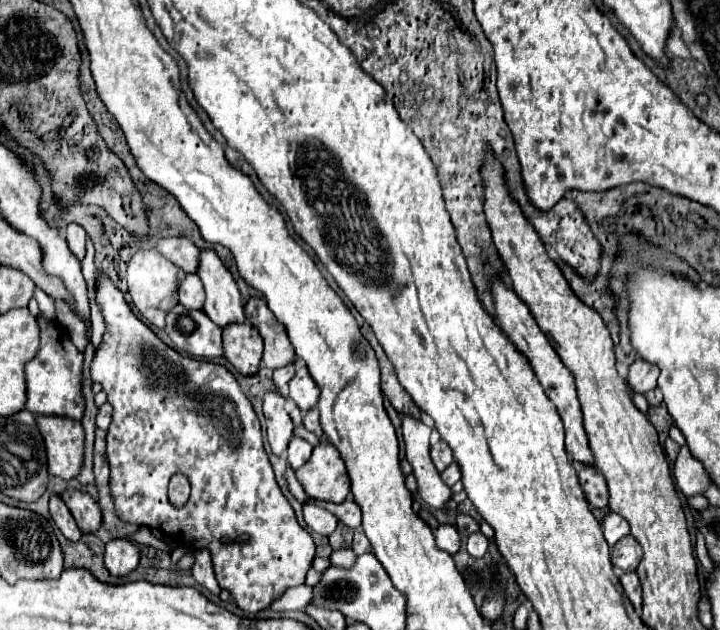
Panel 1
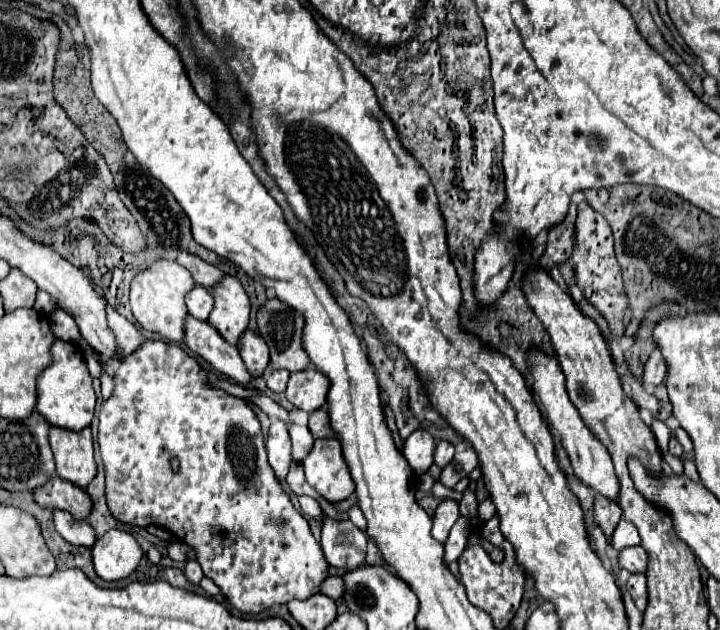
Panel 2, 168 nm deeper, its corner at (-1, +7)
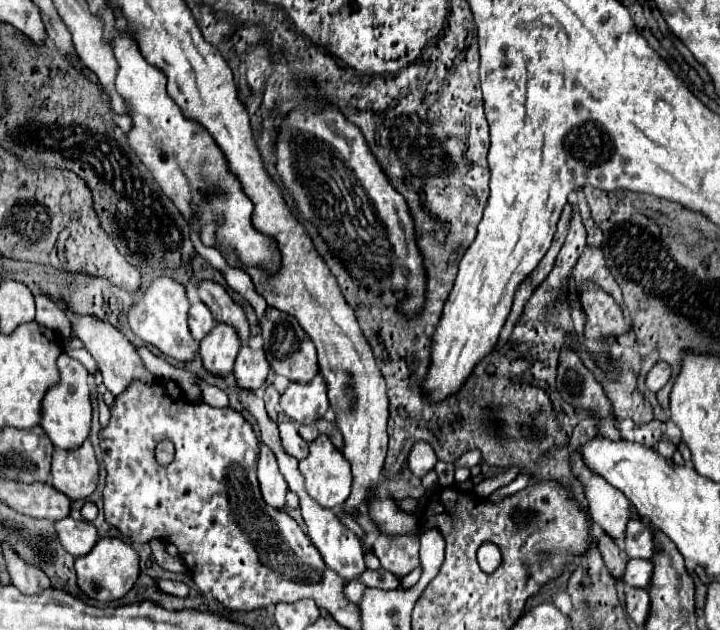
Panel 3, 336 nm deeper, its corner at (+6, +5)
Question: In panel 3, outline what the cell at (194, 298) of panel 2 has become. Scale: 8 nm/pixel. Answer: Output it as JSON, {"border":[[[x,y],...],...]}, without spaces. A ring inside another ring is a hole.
{"border":[[[194,302],[190,306],[188,312],[188,326],[192,332],[192,338],[200,342],[200,338],[204,338],[204,334],[214,326],[214,318],[208,310],[208,306],[204,306],[204,302]]]}

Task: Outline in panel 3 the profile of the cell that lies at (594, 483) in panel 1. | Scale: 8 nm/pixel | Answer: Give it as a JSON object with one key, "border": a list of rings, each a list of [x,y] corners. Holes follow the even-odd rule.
{"border":[[[606,532],[600,534],[598,538],[598,548],[600,548],[600,554],[606,562],[606,566],[610,568],[610,572],[614,574],[614,578],[622,578],[624,574],[624,566],[628,562],[628,556],[624,554],[624,550],[614,542],[614,538],[610,538]]]}

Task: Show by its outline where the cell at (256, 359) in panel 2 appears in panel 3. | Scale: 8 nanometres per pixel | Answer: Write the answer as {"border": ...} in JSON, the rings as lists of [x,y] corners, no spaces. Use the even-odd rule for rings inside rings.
{"border":[[[248,344],[240,348],[240,354],[234,364],[234,374],[240,380],[242,388],[260,390],[268,378],[268,362],[262,350],[252,350]]]}

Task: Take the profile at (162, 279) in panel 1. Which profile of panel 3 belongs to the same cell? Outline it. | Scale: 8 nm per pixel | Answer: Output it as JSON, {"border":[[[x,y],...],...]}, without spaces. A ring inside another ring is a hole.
{"border":[[[160,276],[156,280],[152,280],[152,284],[144,290],[144,294],[140,296],[140,300],[130,306],[128,310],[128,324],[132,328],[132,332],[136,336],[140,336],[146,344],[156,346],[160,352],[164,352],[166,356],[178,360],[178,362],[190,362],[196,358],[198,352],[198,342],[192,338],[190,330],[188,330],[188,296],[186,296],[186,288],[176,282],[174,278],[168,276]]]}

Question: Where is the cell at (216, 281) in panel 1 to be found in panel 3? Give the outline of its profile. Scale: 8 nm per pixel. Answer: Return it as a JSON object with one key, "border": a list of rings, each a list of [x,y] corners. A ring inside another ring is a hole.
{"border":[[[226,322],[214,324],[214,328],[200,340],[200,356],[204,368],[214,376],[224,376],[232,372],[236,354],[240,350],[240,336],[236,328]]]}

